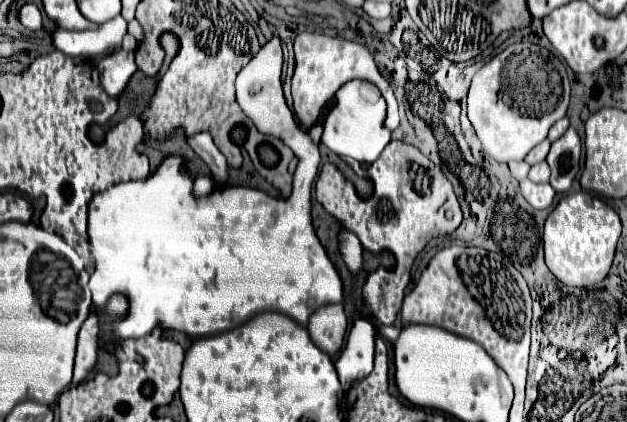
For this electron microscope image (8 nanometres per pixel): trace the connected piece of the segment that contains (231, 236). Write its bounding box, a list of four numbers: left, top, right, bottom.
[87,36,343,340]

